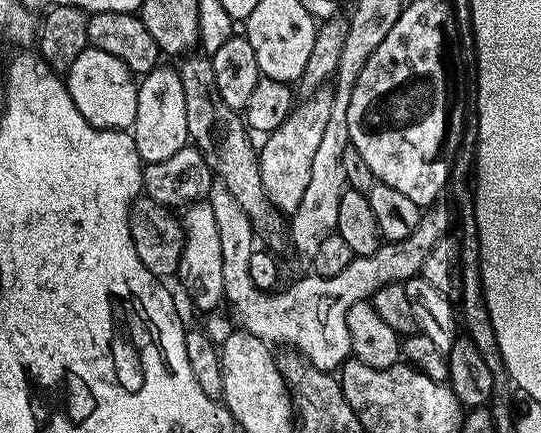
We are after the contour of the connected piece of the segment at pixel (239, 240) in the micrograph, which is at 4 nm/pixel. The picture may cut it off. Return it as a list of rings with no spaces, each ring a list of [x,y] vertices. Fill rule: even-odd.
[[[220,181],[213,183],[207,191],[207,202],[213,209],[221,238],[223,298],[226,306],[231,306],[232,317],[239,322],[236,324],[242,330],[263,339],[268,345],[283,343],[279,345],[286,345],[290,350],[304,355],[312,367],[332,373],[338,372],[351,355],[347,324],[349,309],[353,309],[355,303],[370,300],[375,291],[387,283],[404,284],[407,280],[416,278],[422,272],[430,250],[440,238],[448,234],[447,226],[453,223],[453,215],[445,208],[436,206],[420,218],[417,229],[413,229],[409,237],[396,243],[384,242],[368,255],[356,255],[343,272],[337,273],[337,277],[308,273],[292,287],[268,293],[253,285],[253,277],[249,277],[250,258],[257,245],[248,214],[227,186]]]

